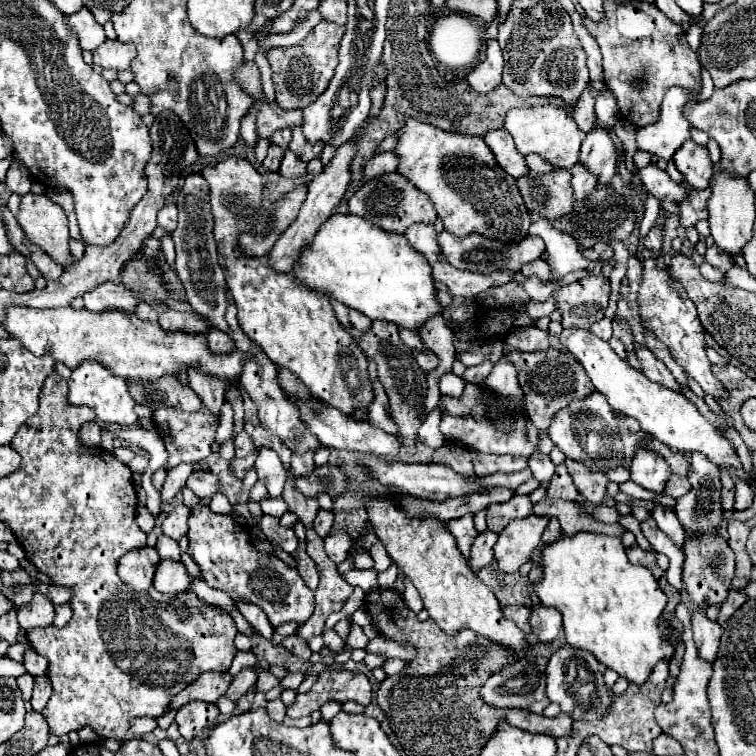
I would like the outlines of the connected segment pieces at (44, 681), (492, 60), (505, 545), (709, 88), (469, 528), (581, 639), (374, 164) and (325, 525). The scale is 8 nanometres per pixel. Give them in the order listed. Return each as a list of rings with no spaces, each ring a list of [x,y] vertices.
[[[40,676],[34,682],[34,694],[32,694],[30,704],[36,712],[42,712],[48,698],[50,698],[50,680],[48,680],[48,676]]]
[[[494,38],[488,40],[486,60],[480,62],[474,70],[470,70],[466,80],[472,90],[476,90],[478,94],[486,94],[500,84],[500,76],[502,76],[502,52],[498,40]]]
[[[530,514],[522,520],[512,520],[498,536],[494,556],[502,572],[516,572],[530,560],[534,548],[540,546],[540,536],[548,526],[548,516]]]
[[[703,66],[701,67],[701,78],[702,78],[702,90],[700,93],[700,97],[697,100],[705,101],[712,96],[715,87],[713,85],[713,81],[711,79],[709,72]]]
[[[464,516],[464,518],[458,518],[458,520],[450,520],[446,528],[456,538],[458,548],[464,554],[464,558],[470,558],[470,546],[472,546],[472,542],[478,536],[478,530],[474,528],[472,516]]]
[[[578,532],[570,538],[564,538],[562,542],[544,546],[542,568],[544,568],[544,578],[536,586],[536,594],[542,604],[554,606],[562,612],[564,638],[572,648],[580,648],[594,654],[594,658],[602,662],[606,668],[616,670],[628,682],[638,686],[642,686],[648,680],[656,662],[672,660],[676,648],[668,640],[668,628],[666,630],[660,628],[662,612],[666,606],[666,594],[660,590],[658,582],[654,580],[652,572],[646,566],[630,564],[620,538]]]
[[[384,152],[384,154],[376,154],[372,156],[364,166],[362,166],[362,182],[372,180],[376,176],[382,176],[386,172],[394,172],[398,166],[398,156],[394,156],[394,152]]]
[[[320,510],[313,522],[313,530],[322,538],[330,534],[330,528],[334,524],[334,512],[332,510]]]

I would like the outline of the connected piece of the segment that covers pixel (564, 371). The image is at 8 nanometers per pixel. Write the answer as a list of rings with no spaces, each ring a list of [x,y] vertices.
[[[500,338],[500,340],[504,342],[506,360],[510,360],[518,372],[518,382],[524,392],[526,414],[540,432],[548,430],[552,416],[560,408],[568,406],[568,402],[572,398],[586,398],[594,392],[594,384],[586,376],[582,364],[572,354],[562,352],[562,350],[554,350],[554,348],[546,348],[546,350],[538,350],[538,352],[522,352],[518,348],[508,346],[504,338]]]

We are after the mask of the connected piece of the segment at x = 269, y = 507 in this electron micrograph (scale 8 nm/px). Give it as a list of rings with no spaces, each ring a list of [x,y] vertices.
[[[264,498],[264,500],[260,502],[260,506],[262,506],[264,514],[276,516],[276,518],[284,516],[286,512],[290,512],[290,510],[288,510],[288,504],[286,504],[282,498]]]

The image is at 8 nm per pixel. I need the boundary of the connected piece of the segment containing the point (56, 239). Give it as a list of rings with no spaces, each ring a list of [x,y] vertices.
[[[24,194],[16,220],[26,238],[40,246],[58,264],[70,266],[72,256],[68,248],[68,220],[64,210],[44,194]]]

